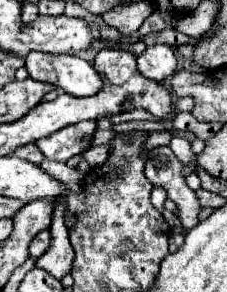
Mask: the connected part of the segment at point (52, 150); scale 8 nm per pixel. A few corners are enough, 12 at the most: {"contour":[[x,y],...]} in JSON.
{"contour":[[96,121],[38,139],[46,159],[68,161],[92,145]]}

